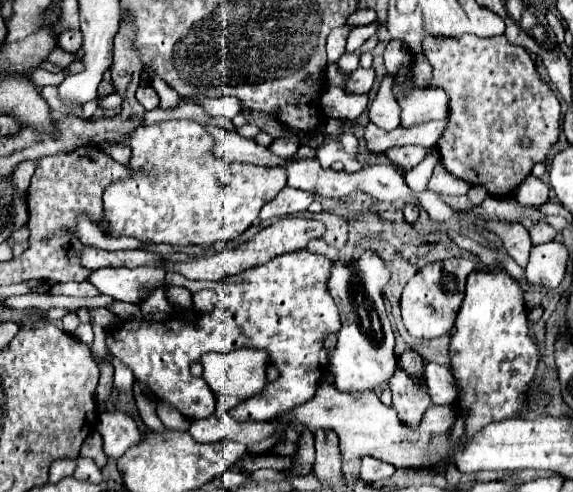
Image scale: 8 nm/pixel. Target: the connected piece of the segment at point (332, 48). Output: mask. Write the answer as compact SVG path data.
M341 26L341 28L335 28L329 34L329 38L327 38L327 58L329 58L329 62L335 62L345 54L345 40L347 40L349 30L351 30L349 26Z

